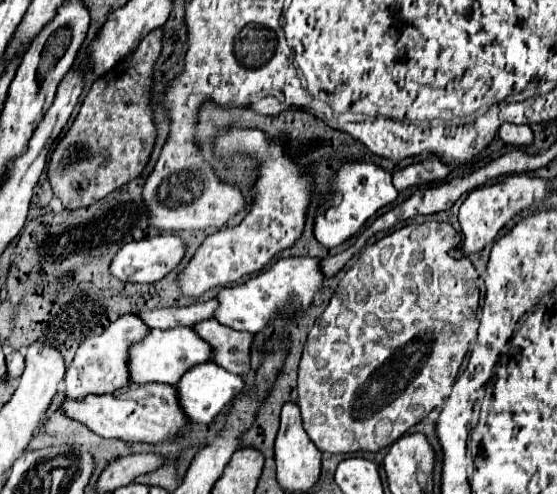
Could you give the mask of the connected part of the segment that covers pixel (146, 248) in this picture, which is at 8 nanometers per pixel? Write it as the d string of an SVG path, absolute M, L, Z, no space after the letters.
M163 233L157 237L149 237L137 243L127 243L125 247L121 247L113 259L111 265L111 273L115 273L115 277L119 281L131 281L131 283L155 283L159 279L163 279L165 275L169 275L183 259L187 251L187 245L181 241L179 235L171 235L171 233Z

